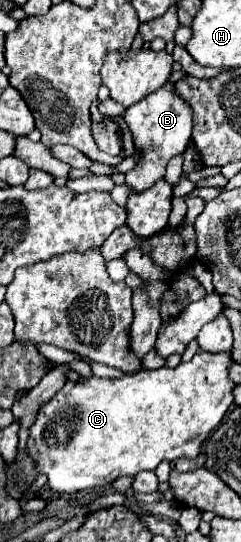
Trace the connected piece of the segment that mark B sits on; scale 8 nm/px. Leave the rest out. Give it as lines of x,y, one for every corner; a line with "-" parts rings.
167,82
161,90
129,106
123,114
123,120
129,126
135,150
139,152
137,166
131,172
127,172
127,184
131,188
131,194
137,194
161,180
165,176
167,160
171,160
177,154
183,154
183,150
187,148
191,140
191,110
187,102
181,102
181,98
177,98
177,94
173,92
173,84

